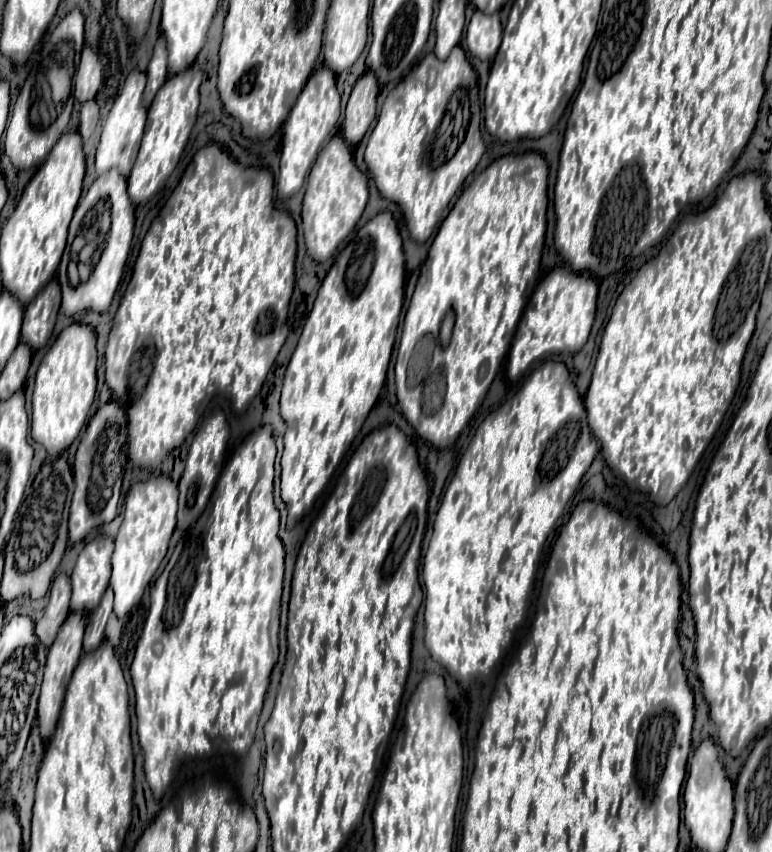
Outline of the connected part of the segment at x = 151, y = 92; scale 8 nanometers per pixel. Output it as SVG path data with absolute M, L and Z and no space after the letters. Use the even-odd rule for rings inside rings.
M159 35L157 37L157 43L153 47L153 55L151 55L151 61L149 61L149 67L147 67L147 85L145 85L145 91L143 91L143 105L149 107L157 89L165 83L167 79L167 49L165 49L165 37Z

